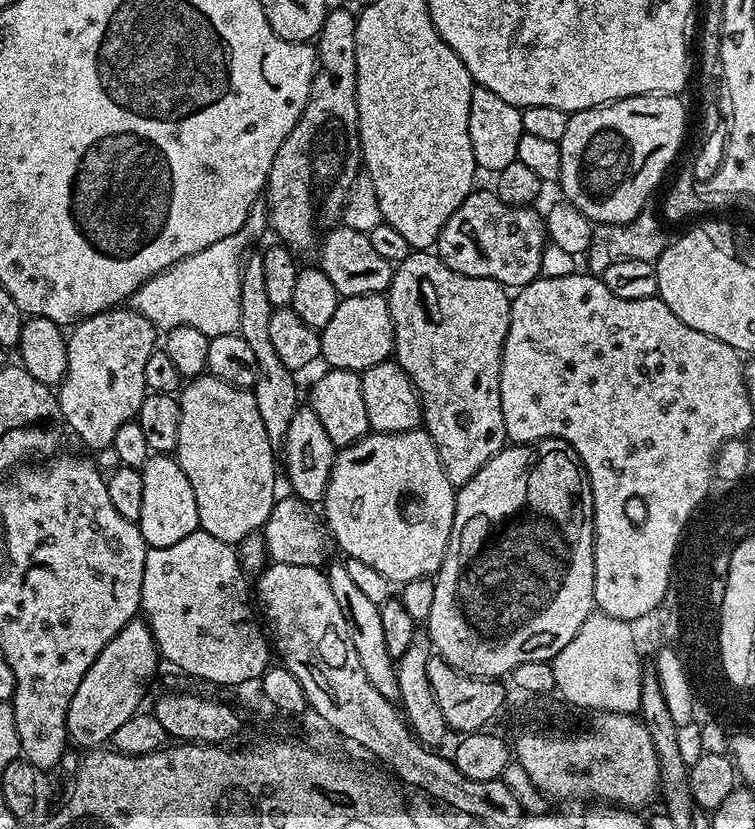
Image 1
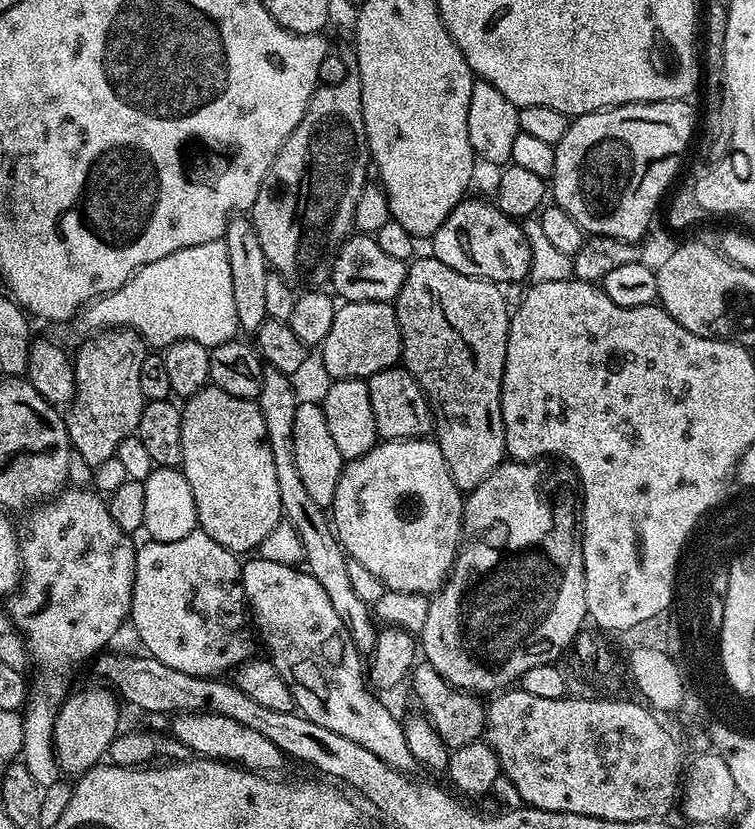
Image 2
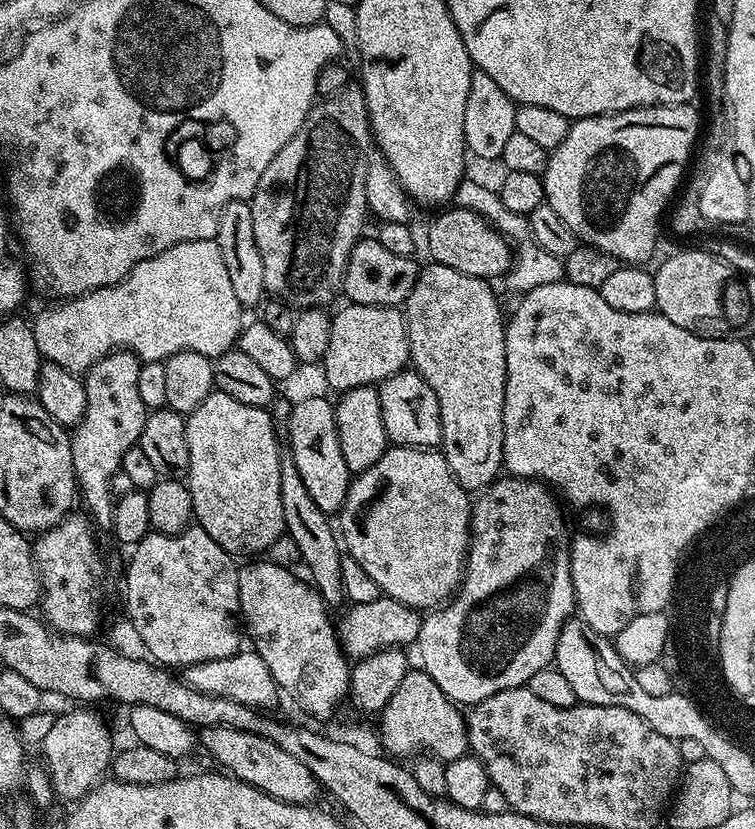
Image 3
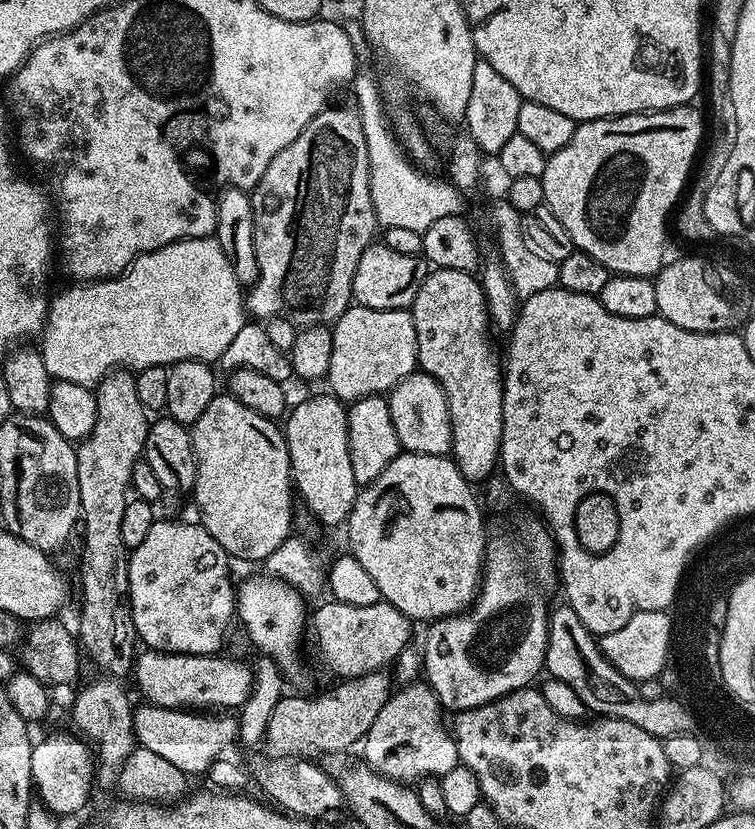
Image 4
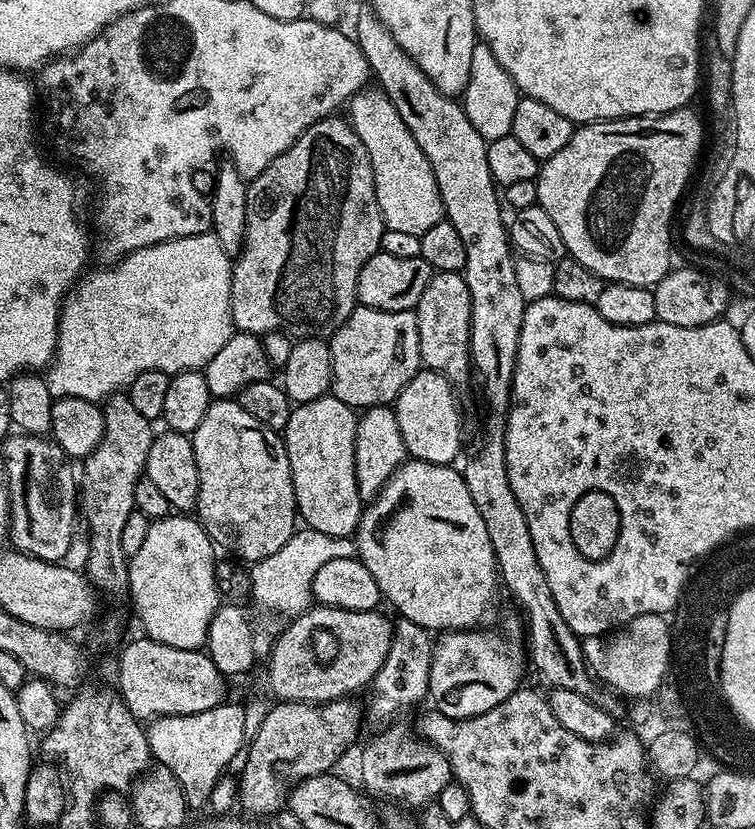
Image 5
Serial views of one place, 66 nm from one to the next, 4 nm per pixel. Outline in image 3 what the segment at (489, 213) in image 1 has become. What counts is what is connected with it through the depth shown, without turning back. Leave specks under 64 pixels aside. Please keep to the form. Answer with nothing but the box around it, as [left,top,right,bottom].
[428,207,514,277]

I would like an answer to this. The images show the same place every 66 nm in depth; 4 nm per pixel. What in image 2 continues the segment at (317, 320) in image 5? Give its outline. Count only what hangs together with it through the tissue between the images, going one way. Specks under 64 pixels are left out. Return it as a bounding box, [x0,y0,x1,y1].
[250,70,370,286]

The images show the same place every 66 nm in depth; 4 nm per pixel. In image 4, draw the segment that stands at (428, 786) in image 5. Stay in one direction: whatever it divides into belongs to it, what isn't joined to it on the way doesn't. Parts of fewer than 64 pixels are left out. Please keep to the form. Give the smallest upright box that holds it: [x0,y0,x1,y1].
[362,682,461,785]

